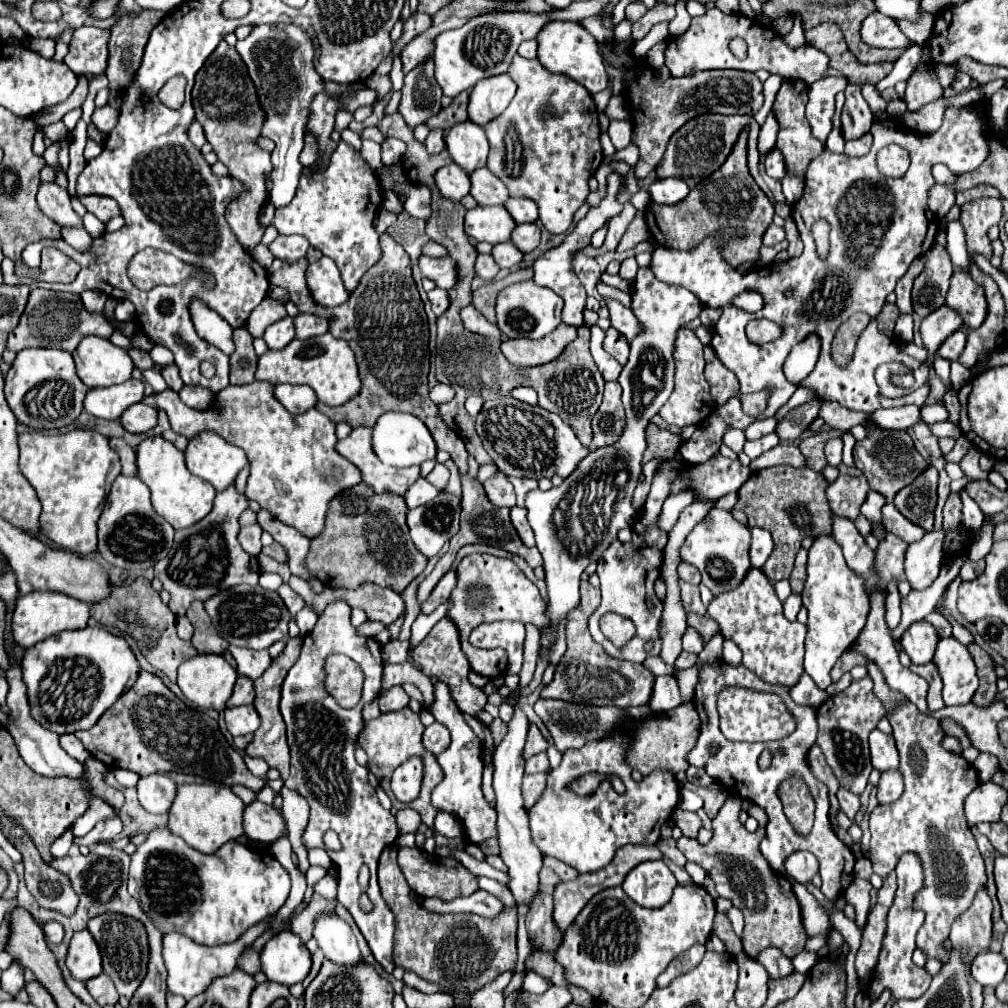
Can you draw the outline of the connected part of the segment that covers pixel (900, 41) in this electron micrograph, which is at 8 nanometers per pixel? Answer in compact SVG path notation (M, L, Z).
M872 12L862 22L862 40L870 47L876 48L908 48L910 40L898 30L892 18Z

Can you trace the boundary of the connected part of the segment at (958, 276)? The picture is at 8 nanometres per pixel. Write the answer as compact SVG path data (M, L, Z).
M956 268L950 278L950 290L946 296L946 304L962 314L964 326L968 328L978 328L988 314L988 302L984 296L984 288L978 282L974 282L968 272L960 268Z

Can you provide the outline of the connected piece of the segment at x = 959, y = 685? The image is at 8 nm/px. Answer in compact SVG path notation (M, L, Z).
M940 638L936 654L932 658L940 678L944 682L942 698L946 706L968 704L978 688L978 676L974 660L964 644L956 638Z

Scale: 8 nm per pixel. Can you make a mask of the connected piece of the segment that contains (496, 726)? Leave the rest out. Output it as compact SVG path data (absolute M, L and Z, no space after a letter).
M496 718L496 720L494 720L494 722L492 722L492 724L488 726L488 728L490 728L490 732L492 732L492 738L494 738L494 744L498 746L498 742L500 742L500 740L504 738L504 734L508 732L508 726L506 726L506 724L504 724L504 722L500 720L500 718Z

